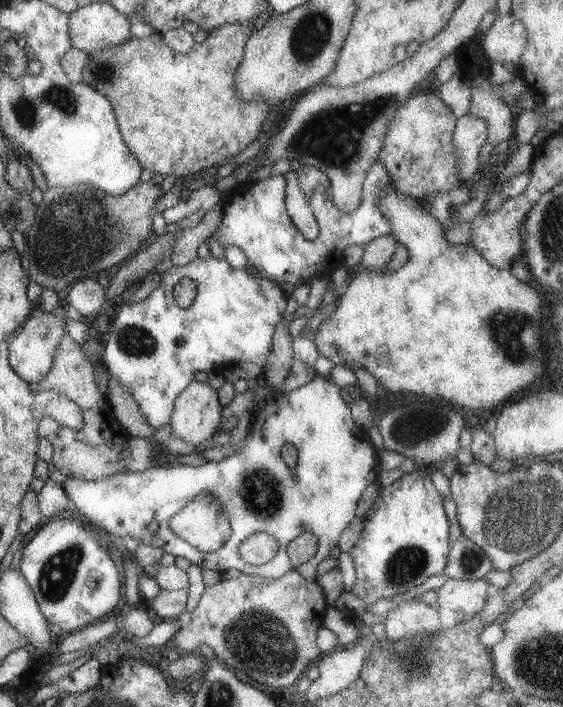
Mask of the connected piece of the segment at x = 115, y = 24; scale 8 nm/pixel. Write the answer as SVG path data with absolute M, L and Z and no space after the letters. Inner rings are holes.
M93 2L93 4L78 7L68 15L67 35L70 47L91 55L107 46L126 42L131 37L129 18L116 12L107 2Z

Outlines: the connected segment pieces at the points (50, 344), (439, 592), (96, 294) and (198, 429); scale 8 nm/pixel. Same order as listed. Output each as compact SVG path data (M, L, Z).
M34 307L23 325L11 336L8 343L8 364L20 380L27 384L37 383L47 375L58 345L66 334L64 320L62 308L53 311L41 311Z
M448 579L434 590L436 609L461 611L465 618L481 611L486 598L487 584L481 580L459 581Z
M90 276L71 284L61 297L62 304L73 307L83 318L93 320L103 305L104 290L95 278Z
M192 381L173 402L171 435L191 445L205 442L218 432L221 411L216 391L208 383Z

